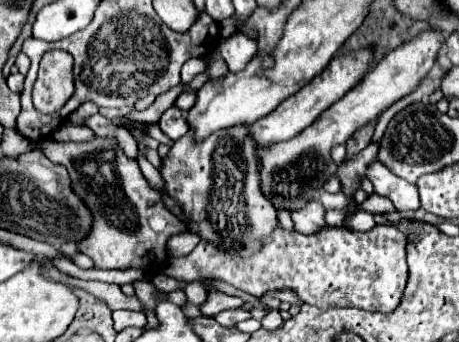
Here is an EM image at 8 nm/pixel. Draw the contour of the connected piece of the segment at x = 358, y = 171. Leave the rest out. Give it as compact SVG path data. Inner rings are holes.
M378 143L368 145L364 151L356 153L356 157L346 157L342 165L338 165L336 177L342 185L342 193L348 197L354 195L354 191L360 187L360 181L366 177L366 165L376 157L378 153Z

